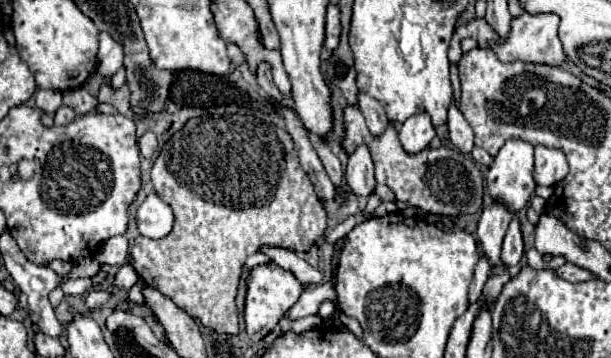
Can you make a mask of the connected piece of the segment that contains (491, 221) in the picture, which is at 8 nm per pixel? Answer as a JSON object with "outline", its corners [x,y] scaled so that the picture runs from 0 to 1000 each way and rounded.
{"outline":[[[800,564],[784,603],[781,665],[791,693],[791,715],[800,726],[800,737],[807,749],[823,737],[820,732],[820,682],[823,682],[823,659],[827,659],[827,642],[830,642],[836,609],[840,609],[840,598],[820,564]]]}

